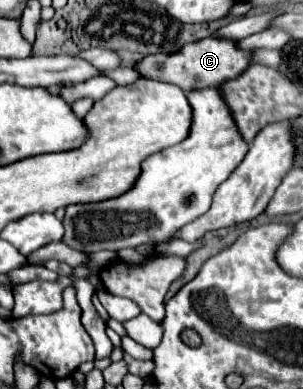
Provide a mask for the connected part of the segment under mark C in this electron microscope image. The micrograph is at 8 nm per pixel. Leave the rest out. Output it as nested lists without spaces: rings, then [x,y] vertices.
[[[205,37],[197,43],[187,43],[185,47],[181,47],[181,51],[177,51],[173,55],[165,55],[165,53],[149,55],[137,65],[137,71],[147,79],[173,83],[173,85],[179,85],[185,91],[189,91],[189,89],[199,89],[199,87],[201,89],[213,87],[213,85],[225,83],[229,79],[235,79],[251,65],[251,57],[253,57],[253,51],[239,51],[237,41],[233,41],[233,39]]]

